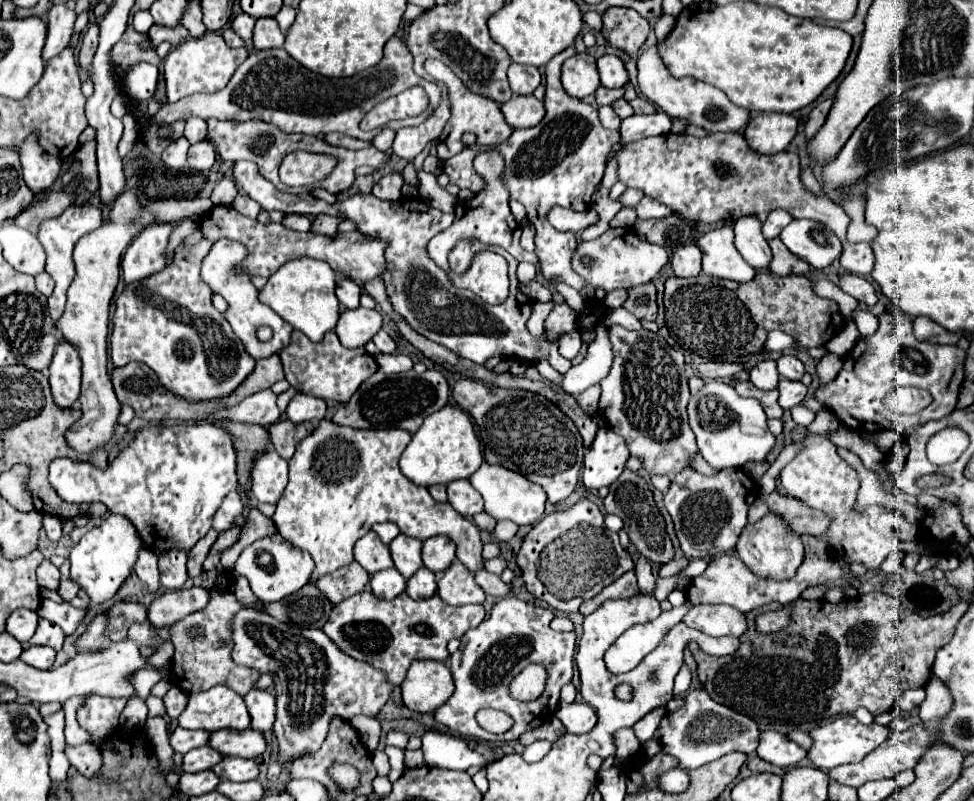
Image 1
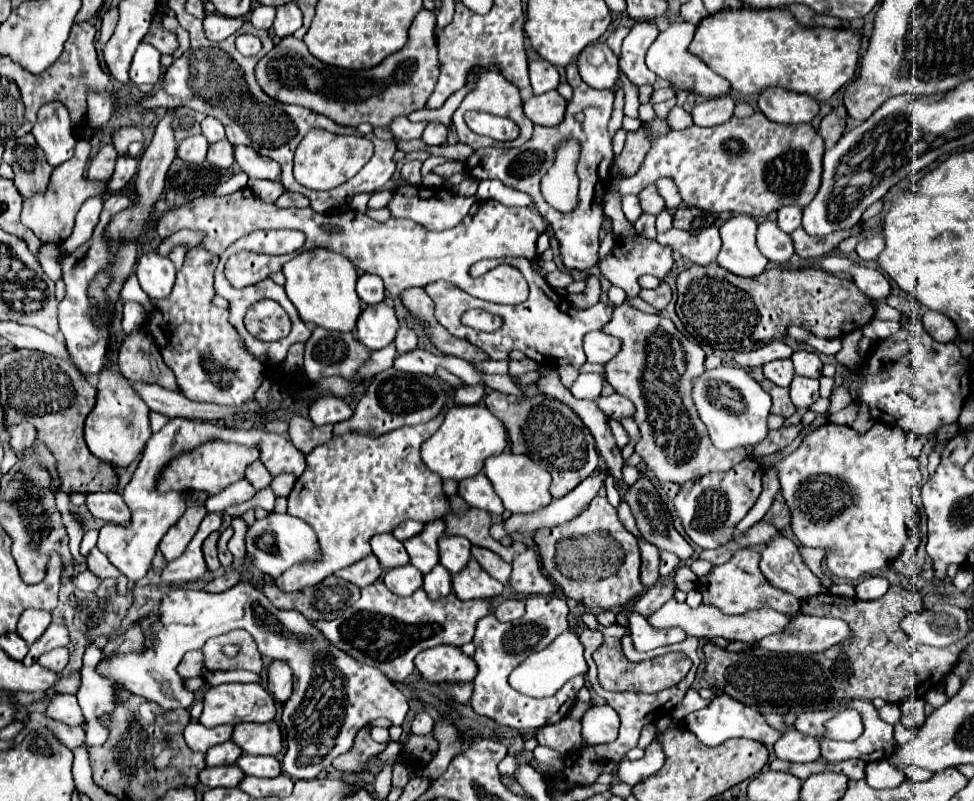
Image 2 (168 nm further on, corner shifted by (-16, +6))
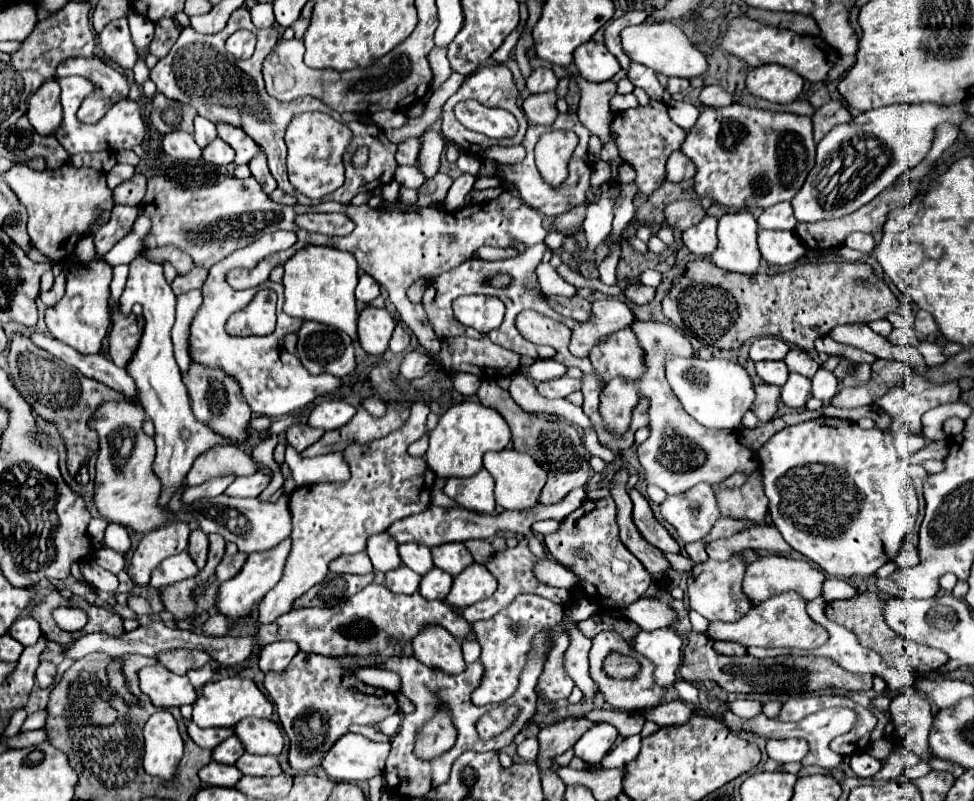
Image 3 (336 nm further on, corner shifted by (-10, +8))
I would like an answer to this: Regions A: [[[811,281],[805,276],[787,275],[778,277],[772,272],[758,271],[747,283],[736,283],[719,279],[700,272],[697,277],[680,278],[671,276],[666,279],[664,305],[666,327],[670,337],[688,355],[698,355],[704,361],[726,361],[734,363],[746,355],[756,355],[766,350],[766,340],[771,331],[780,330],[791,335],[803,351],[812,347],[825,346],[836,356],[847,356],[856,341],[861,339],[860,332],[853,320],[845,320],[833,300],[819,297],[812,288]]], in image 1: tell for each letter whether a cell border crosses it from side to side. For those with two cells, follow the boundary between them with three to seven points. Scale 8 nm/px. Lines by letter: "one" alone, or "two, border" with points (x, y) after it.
A: two, border (845, 320), (841, 329), (824, 345)

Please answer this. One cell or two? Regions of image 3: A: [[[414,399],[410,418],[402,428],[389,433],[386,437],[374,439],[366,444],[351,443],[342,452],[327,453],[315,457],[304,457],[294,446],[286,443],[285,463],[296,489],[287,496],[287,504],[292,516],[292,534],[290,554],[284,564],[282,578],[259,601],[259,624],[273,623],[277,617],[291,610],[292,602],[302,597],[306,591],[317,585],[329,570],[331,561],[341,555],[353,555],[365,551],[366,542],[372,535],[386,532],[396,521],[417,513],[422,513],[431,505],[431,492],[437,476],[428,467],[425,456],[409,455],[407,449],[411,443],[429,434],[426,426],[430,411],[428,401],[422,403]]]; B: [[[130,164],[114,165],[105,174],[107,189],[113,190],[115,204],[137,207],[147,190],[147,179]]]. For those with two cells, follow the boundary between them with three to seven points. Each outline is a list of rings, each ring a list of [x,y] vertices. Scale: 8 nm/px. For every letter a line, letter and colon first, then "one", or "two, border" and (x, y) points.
A: two, border (342, 452), (342, 460), (348, 469), (348, 477), (341, 481), (321, 481), (297, 486)
B: two, border (135, 171), (130, 178), (113, 190)

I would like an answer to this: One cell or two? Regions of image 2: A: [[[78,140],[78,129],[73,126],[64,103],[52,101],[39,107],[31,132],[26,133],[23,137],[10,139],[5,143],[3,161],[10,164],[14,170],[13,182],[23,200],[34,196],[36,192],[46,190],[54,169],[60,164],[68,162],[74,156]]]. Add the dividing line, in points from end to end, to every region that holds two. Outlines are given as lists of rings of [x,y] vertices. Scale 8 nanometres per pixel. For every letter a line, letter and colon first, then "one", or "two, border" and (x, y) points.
A: two, border (31, 131), (37, 145), (43, 151), (45, 159), (55, 167)

